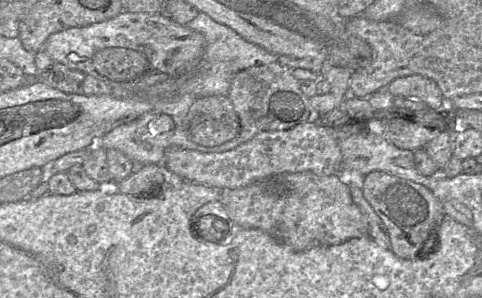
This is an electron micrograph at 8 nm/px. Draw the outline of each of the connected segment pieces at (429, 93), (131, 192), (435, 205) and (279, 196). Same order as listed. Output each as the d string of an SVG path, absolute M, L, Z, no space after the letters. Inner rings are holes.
M420 75L397 78L387 86L387 89L395 97L422 101L438 113L445 114L458 110L449 108L448 101L434 81Z
M161 164L138 165L129 177L117 184L120 193L138 198L157 197L166 190Z
M373 171L364 176L362 184L364 198L369 202L375 213L386 226L390 250L401 259L415 259L428 257L435 249L435 238L429 239L432 232L435 233L445 212L441 202L433 193L421 184L411 180L403 179L389 173ZM428 243L432 245L424 252L423 247Z
M312 172L274 174L242 188L217 190L220 190L220 202L233 222L243 228L263 230L297 252L368 236L368 222L354 203L349 186L341 180L341 173L329 176Z

